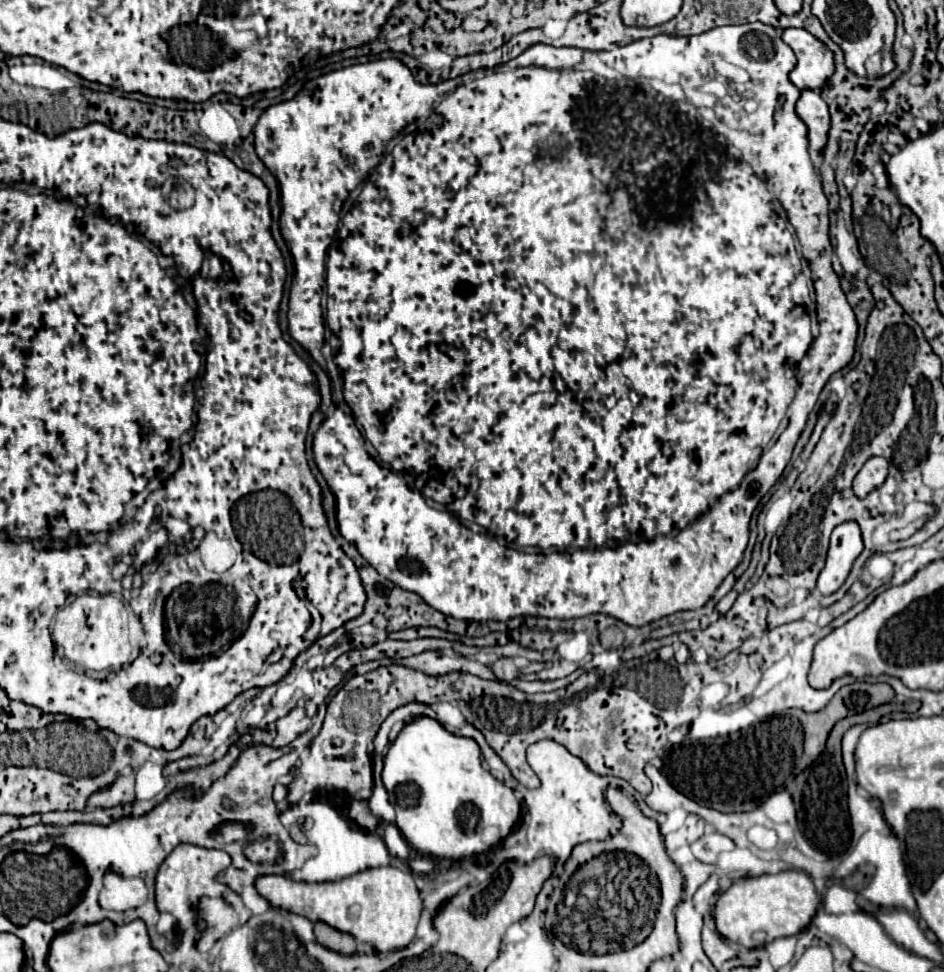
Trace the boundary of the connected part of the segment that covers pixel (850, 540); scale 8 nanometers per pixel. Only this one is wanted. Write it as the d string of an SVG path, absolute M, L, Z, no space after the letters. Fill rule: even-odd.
M844 521L834 527L826 565L818 575L818 591L822 595L830 595L840 589L862 549L862 533L856 521Z

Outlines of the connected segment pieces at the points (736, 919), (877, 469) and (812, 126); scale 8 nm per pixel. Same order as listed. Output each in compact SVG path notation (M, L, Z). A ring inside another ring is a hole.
M788 869L780 873L764 873L760 877L738 879L726 889L714 905L716 929L742 947L758 947L778 937L788 937L810 925L820 897L808 873Z
M870 457L854 479L854 493L858 497L866 497L872 489L884 483L886 475L888 475L888 461L884 457Z
M806 89L806 93L800 93L800 99L796 103L796 113L808 127L810 147L820 151L826 145L826 135L830 129L830 115L826 101L820 97L820 93Z

